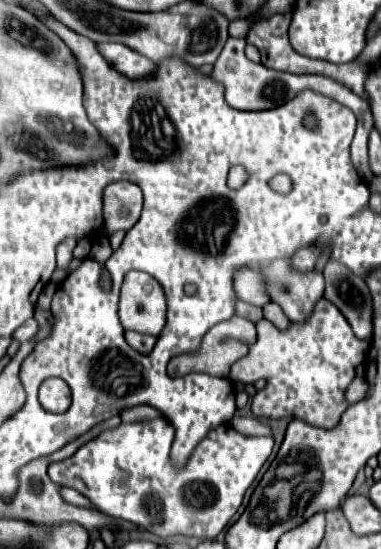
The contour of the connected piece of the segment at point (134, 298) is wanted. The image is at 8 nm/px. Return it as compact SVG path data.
M128 272L119 295L119 321L123 329L157 337L165 325L165 295L161 285L147 273Z

